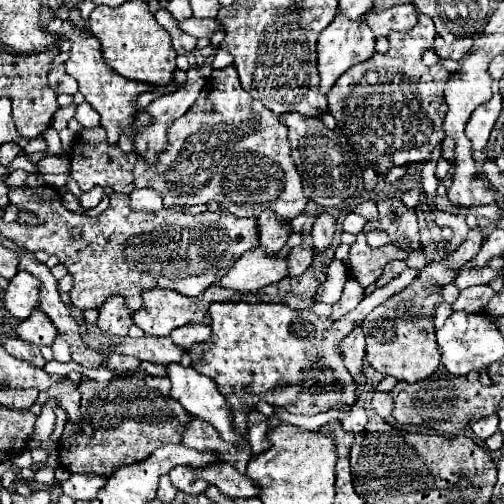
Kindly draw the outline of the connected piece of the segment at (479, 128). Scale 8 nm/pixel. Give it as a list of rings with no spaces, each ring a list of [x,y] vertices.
[[[495,82],[492,85],[491,100],[477,106],[477,110],[471,114],[471,118],[467,122],[467,128],[465,128],[465,134],[471,140],[473,150],[483,150],[485,148],[485,144],[489,140],[489,134],[491,134],[491,128],[493,128],[493,124],[497,122],[497,118],[503,111],[502,103],[502,94],[499,85]]]

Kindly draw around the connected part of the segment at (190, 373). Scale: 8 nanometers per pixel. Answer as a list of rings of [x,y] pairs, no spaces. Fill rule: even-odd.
[[[169,364],[167,370],[169,370],[169,380],[171,380],[171,384],[173,384],[171,396],[173,396],[177,402],[181,402],[181,406],[183,406],[189,414],[199,416],[201,420],[207,420],[209,424],[213,424],[225,442],[231,442],[231,444],[237,444],[237,446],[239,446],[241,442],[247,442],[247,436],[245,436],[245,434],[237,434],[237,432],[235,432],[235,428],[233,428],[233,416],[231,416],[231,406],[229,406],[227,400],[221,396],[221,392],[217,390],[217,384],[215,384],[211,378],[199,374],[199,372],[197,372],[195,368],[191,368],[191,366],[185,368],[185,366],[181,366],[181,364]]]

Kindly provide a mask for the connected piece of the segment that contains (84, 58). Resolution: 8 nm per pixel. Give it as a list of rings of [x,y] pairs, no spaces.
[[[51,20],[47,24],[47,30],[65,36],[71,42],[69,60],[65,62],[67,74],[77,80],[79,92],[101,114],[101,126],[107,130],[107,142],[115,146],[119,142],[121,128],[123,128],[123,134],[133,134],[135,132],[133,118],[139,112],[137,96],[143,92],[151,92],[153,88],[143,82],[129,82],[127,78],[121,78],[115,70],[109,70],[109,66],[105,66],[105,60],[101,58],[101,44],[97,42],[97,38],[93,38],[89,30],[79,30],[69,20]]]

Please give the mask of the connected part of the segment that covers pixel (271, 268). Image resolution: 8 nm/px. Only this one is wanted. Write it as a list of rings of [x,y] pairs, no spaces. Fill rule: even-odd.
[[[255,248],[251,252],[245,252],[217,284],[233,288],[237,292],[257,292],[273,282],[281,282],[285,276],[287,258],[267,256],[265,250]]]

